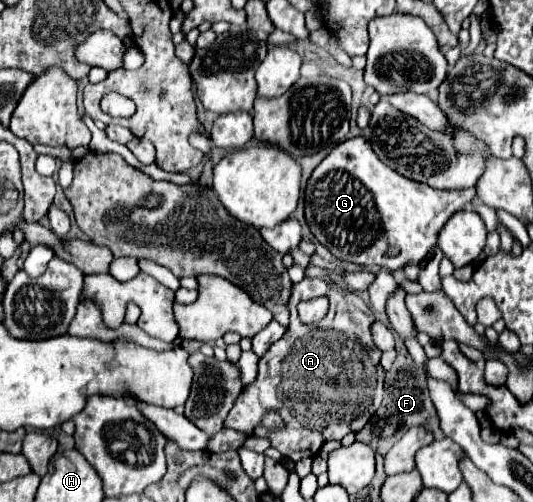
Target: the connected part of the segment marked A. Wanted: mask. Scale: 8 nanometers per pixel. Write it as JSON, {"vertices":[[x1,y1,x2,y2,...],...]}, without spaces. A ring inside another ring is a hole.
{"vertices":[[304,277,300,283,292,287,292,295,288,299,290,311,290,325,280,341,276,341,268,353,260,359,260,371,256,381,246,387,240,397,236,399,234,407,230,409,224,425,244,433,246,437,266,437,270,439,272,447,276,447,286,459,300,461,306,457,316,457,320,447,326,441,340,441,350,431,360,431,374,411,382,403,384,393,384,369,380,365,380,349,374,347,370,327,376,321,370,307,358,297,354,291,348,291,340,285,328,285,324,279,308,279],[318,295,326,295,330,299,330,311,318,325,306,325,300,321,296,305,302,299,312,299],[272,407,286,407,286,427,282,429,266,429,262,427,262,417]]}

